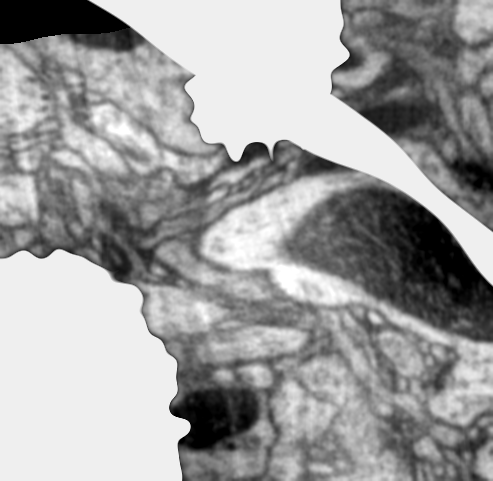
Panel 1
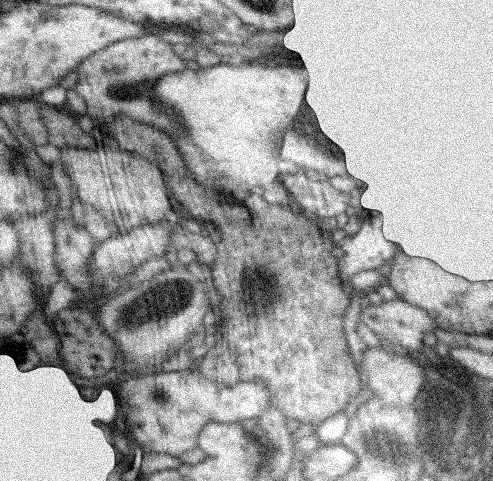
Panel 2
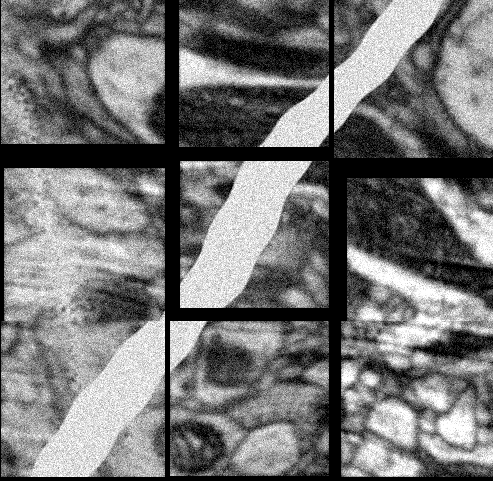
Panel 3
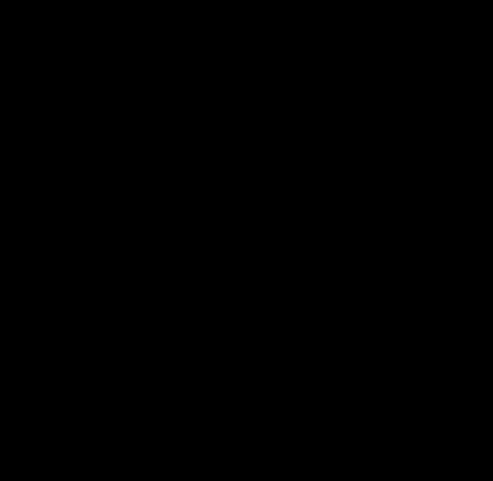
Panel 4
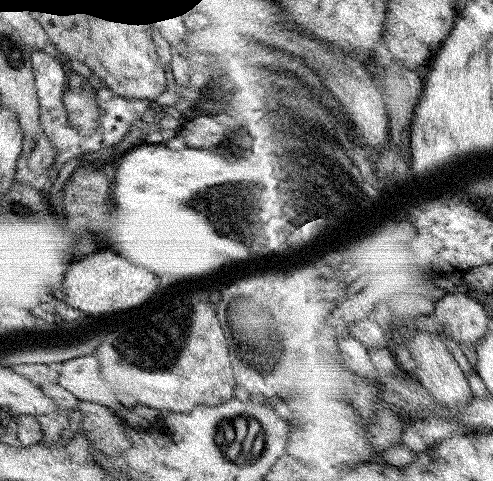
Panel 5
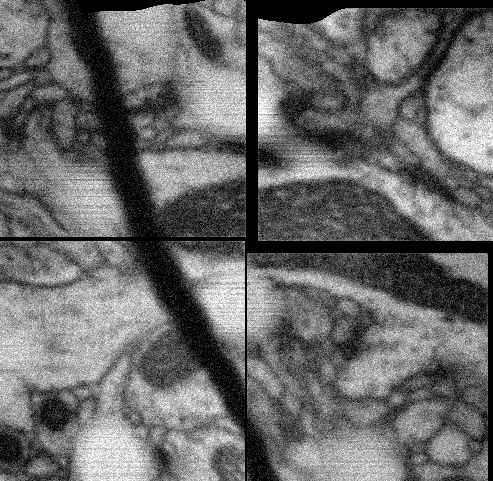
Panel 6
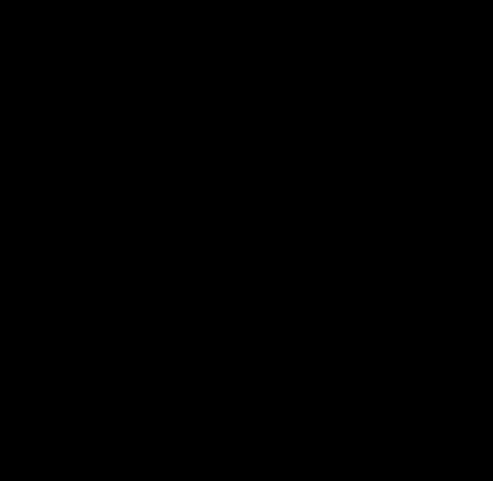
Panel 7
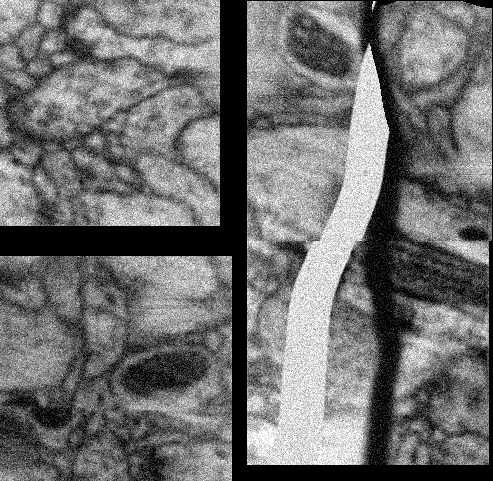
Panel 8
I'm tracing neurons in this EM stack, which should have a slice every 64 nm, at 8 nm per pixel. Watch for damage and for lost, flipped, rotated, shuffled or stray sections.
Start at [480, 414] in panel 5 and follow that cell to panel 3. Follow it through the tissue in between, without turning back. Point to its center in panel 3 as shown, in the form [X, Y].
[490, 455]

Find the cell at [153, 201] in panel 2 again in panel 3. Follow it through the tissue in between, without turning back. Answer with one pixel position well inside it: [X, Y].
[100, 205]

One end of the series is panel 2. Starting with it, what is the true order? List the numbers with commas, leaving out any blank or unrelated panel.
2, 8, 1, 6, 3, 5

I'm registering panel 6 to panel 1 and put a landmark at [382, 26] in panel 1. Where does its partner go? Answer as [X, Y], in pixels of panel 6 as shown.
[288, 49]

